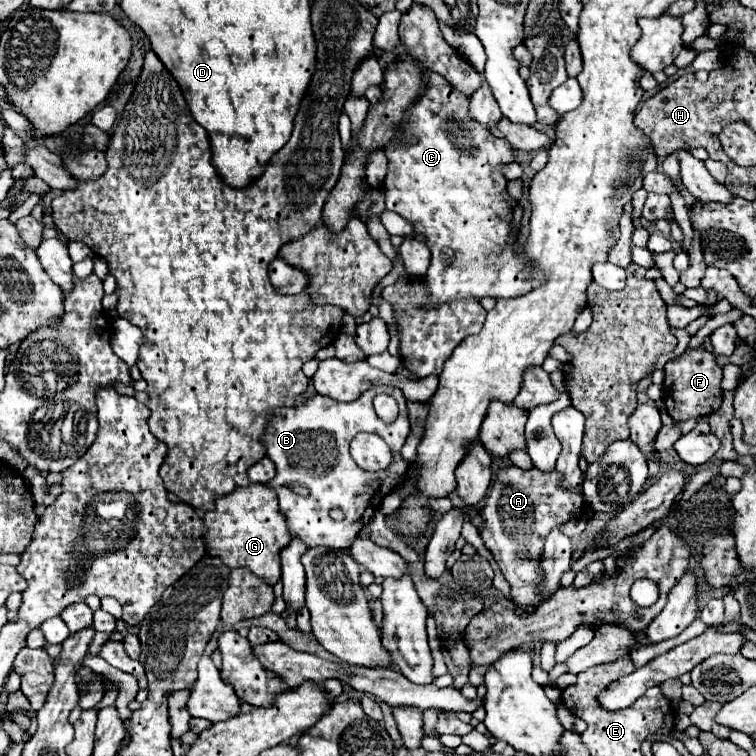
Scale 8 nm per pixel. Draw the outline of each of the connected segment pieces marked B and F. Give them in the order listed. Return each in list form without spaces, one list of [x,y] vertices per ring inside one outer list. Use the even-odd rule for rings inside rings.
[[[372,385],[352,403],[334,401],[332,397],[316,393],[302,405],[278,407],[268,417],[266,431],[260,441],[266,447],[268,459],[272,459],[276,465],[276,477],[268,483],[268,487],[272,487],[278,495],[280,511],[286,517],[290,533],[304,539],[308,547],[324,545],[332,549],[348,549],[350,541],[356,539],[360,529],[370,523],[382,499],[402,483],[402,477],[408,471],[408,463],[402,461],[400,449],[406,443],[408,433],[410,425],[406,413],[406,397],[398,387]],[[378,393],[392,395],[400,405],[398,419],[392,425],[380,421],[372,407],[372,399]],[[360,431],[376,433],[390,445],[394,459],[386,471],[368,473],[354,463],[348,447],[352,437]],[[294,483],[304,485],[308,489],[308,495],[298,495],[294,489],[290,489]],[[334,507],[344,511],[342,521],[332,521],[330,511]]]
[[[694,349],[684,353],[682,357],[668,361],[664,365],[664,403],[668,407],[670,417],[678,421],[698,419],[714,413],[722,403],[722,369],[716,365],[714,357],[702,349]]]

